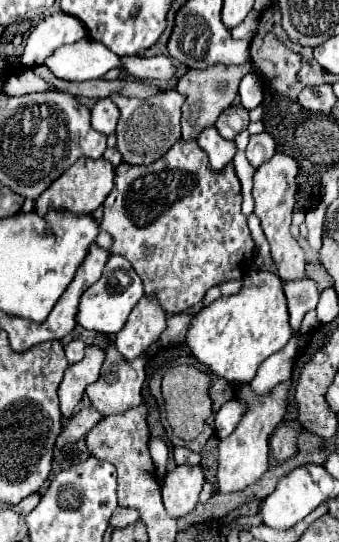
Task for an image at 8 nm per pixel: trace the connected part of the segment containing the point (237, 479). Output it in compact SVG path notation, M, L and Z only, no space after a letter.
M287 379L273 387L267 395L257 395L249 383L237 385L235 399L247 405L245 415L237 423L237 429L219 441L219 471L217 471L217 487L219 493L237 493L245 487L257 483L263 473L269 469L269 437L275 431L275 427L281 423L283 415L287 413L289 403L289 391L291 391L293 379Z

